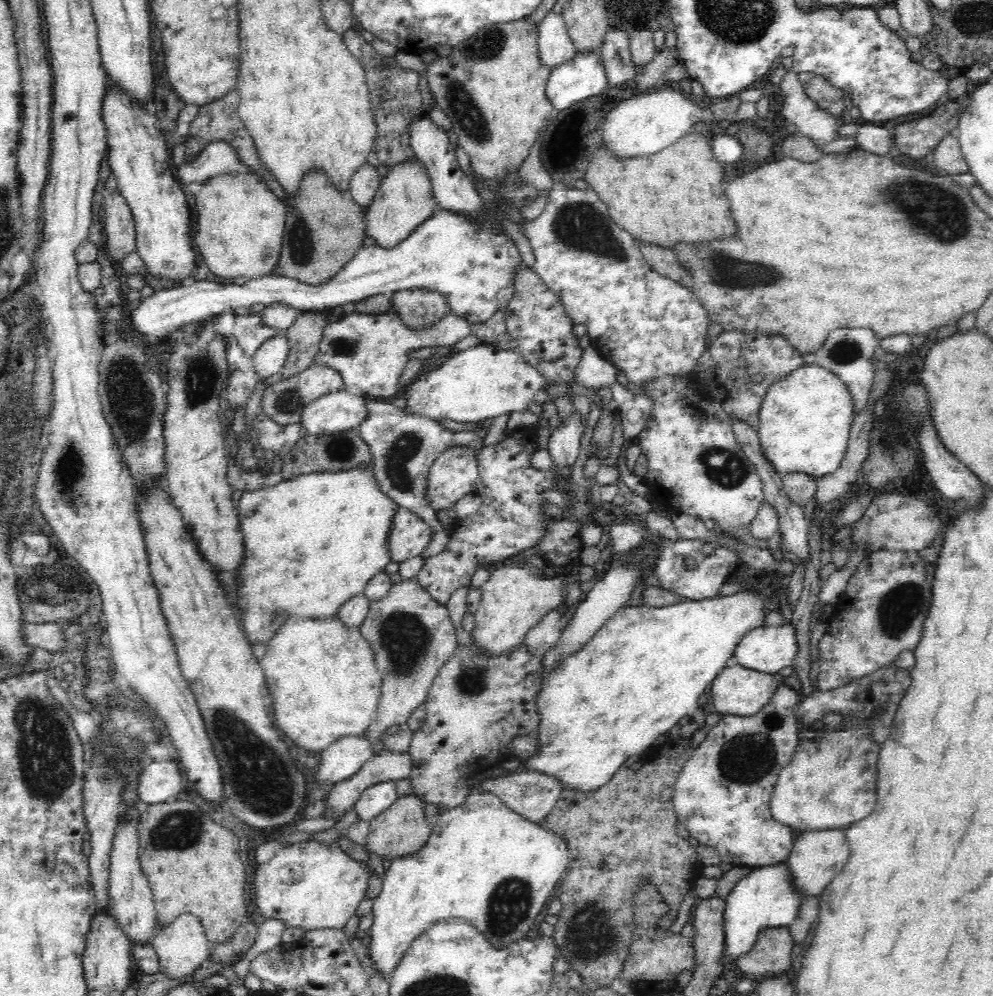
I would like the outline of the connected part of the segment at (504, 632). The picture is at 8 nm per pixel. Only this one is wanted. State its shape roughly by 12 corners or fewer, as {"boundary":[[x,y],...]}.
{"boundary":[[492,567],[474,641],[488,655],[524,643],[562,604],[564,576]]}

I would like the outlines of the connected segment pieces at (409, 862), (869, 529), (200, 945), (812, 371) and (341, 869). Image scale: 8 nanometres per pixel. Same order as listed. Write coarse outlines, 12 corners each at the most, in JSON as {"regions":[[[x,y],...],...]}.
{"regions":[[[494,794],[394,859],[368,945],[388,980],[438,919],[526,937],[565,836]],[[910,494],[876,495],[852,525],[855,544],[924,550],[942,528]],[[179,914],[152,945],[161,972],[194,974],[210,956],[202,919]],[[836,374],[770,386],[756,431],[780,474],[838,470],[856,414]],[[337,843],[280,846],[256,907],[304,933],[342,929],[373,872]]]}

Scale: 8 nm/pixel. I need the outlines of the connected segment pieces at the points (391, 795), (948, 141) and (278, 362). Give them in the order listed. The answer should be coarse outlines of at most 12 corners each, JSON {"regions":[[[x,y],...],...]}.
{"regions":[[[394,781],[362,791],[354,808],[369,821],[396,798]],[[956,130],[934,150],[934,164],[951,175],[966,174]],[[281,333],[263,342],[251,360],[259,378],[280,373],[289,342]]]}

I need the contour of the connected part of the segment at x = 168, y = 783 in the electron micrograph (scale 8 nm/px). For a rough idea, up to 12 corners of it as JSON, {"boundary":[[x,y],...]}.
{"boundary":[[174,760],[152,761],[138,782],[143,806],[175,799],[184,788]]}

